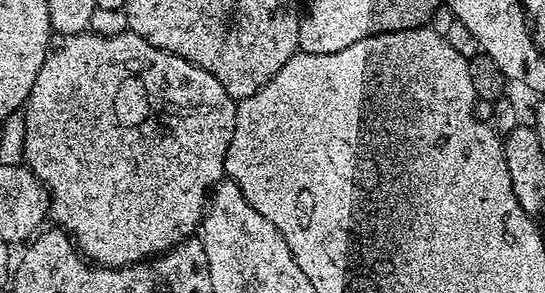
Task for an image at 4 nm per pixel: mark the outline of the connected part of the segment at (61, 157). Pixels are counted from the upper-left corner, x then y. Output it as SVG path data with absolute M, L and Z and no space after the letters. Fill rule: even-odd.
M132 31L121 32L118 36L83 34L77 37L73 44L74 65L70 68L70 88L74 91L74 100L66 101L66 56L62 52L56 53L55 56L54 53L47 55L40 66L40 74L36 74L36 82L32 82L30 97L24 105L24 164L34 173L34 177L41 180L50 194L49 215L54 220L53 223L70 233L83 256L104 268L122 268L126 264L138 264L142 260L170 251L199 231L206 215L208 197L213 193L215 185L223 179L226 170L226 155L234 137L238 105L224 90L224 86L220 86L220 82L212 78L212 74L197 68L184 58L170 52L161 52Z

